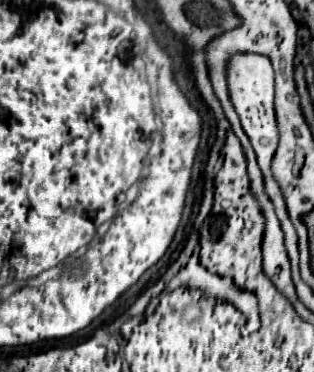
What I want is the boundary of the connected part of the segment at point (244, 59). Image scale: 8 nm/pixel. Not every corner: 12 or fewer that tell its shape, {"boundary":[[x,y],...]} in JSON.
{"boundary":[[254,52],[232,54],[226,84],[254,148],[284,236],[296,236],[270,172],[278,130],[274,72]]}

